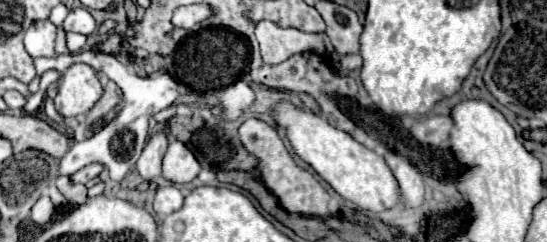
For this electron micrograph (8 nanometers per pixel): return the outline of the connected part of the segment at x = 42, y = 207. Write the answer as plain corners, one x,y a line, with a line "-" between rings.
40,197
40,199
36,201
36,205
32,207
32,221
34,221
36,225
46,225
46,223
50,221
52,213
54,213
54,207
52,207
50,197

